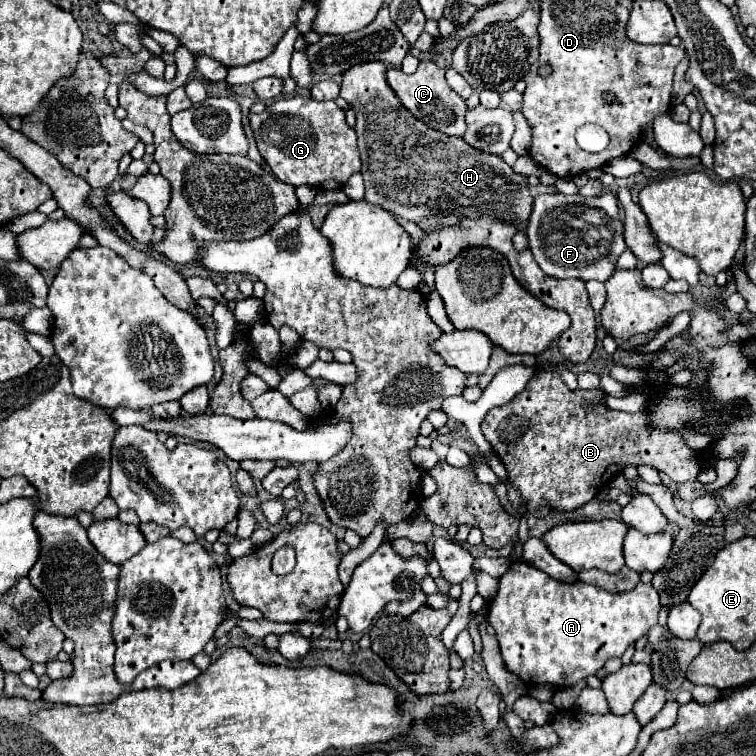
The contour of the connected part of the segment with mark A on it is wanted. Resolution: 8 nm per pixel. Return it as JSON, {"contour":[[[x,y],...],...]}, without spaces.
{"contour":[[[516,561],[500,577],[500,591],[488,609],[488,621],[496,629],[500,641],[500,653],[510,673],[518,675],[524,683],[546,683],[550,687],[570,687],[580,679],[594,675],[610,657],[622,657],[622,653],[650,627],[658,623],[658,593],[648,583],[638,583],[634,589],[624,593],[610,593],[602,587],[574,581],[562,583],[548,577],[544,571]]]}

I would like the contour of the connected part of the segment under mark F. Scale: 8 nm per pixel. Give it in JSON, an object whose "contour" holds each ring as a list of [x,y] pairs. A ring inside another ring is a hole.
{"contour":[[[562,193],[540,195],[534,199],[534,207],[526,225],[526,235],[534,259],[546,275],[556,279],[582,279],[582,281],[596,279],[602,283],[614,273],[616,259],[626,249],[622,233],[624,225],[618,215],[616,197],[612,193],[604,193],[598,197],[580,197],[580,195],[562,195]]]}

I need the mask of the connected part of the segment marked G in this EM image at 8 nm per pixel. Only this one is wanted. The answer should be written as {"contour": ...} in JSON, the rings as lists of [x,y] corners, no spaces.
{"contour":[[[312,97],[280,99],[260,115],[250,113],[250,125],[260,155],[282,183],[310,185],[324,191],[342,189],[350,175],[360,171],[356,133],[346,125],[346,115],[334,101],[316,101]]]}

